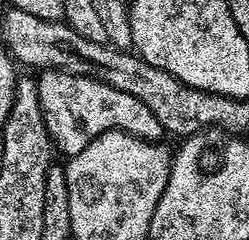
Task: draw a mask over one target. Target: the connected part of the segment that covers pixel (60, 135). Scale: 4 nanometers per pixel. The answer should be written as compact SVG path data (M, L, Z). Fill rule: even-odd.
M46 69L37 76L38 100L46 131L50 134L53 146L69 157L80 153L84 145L91 143L105 131L127 131L141 139L158 141L164 132L160 121L152 114L152 109L144 101L136 101L132 93L124 93L112 85L88 75L70 75L66 71Z

